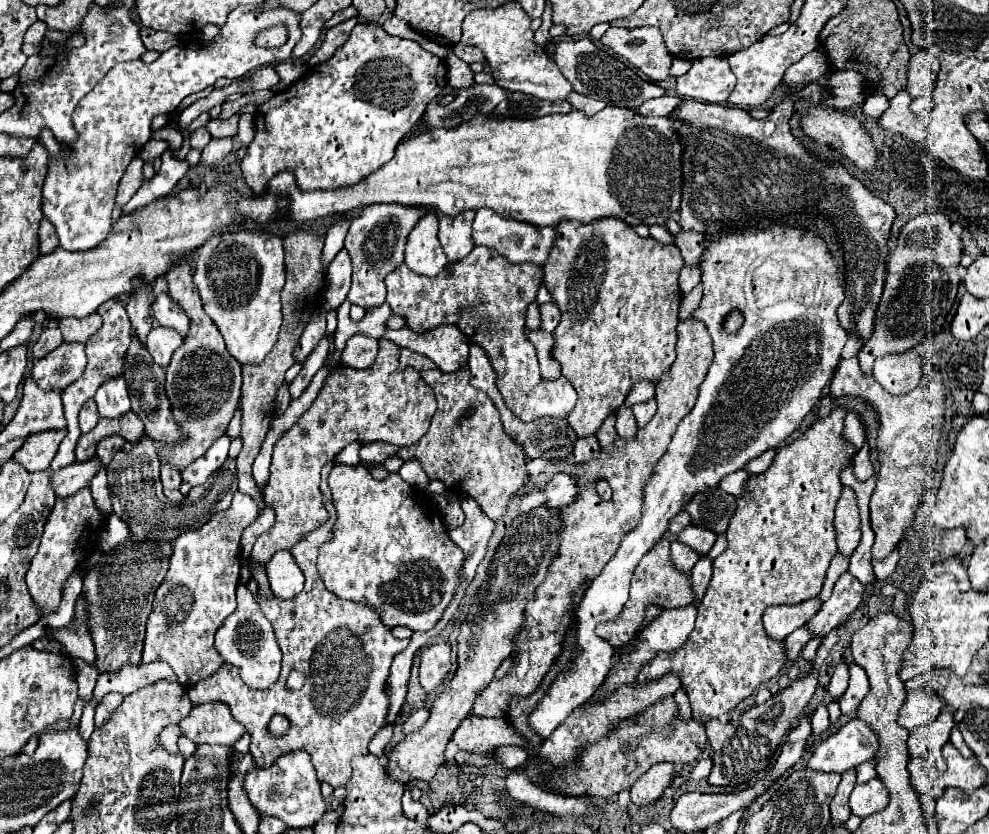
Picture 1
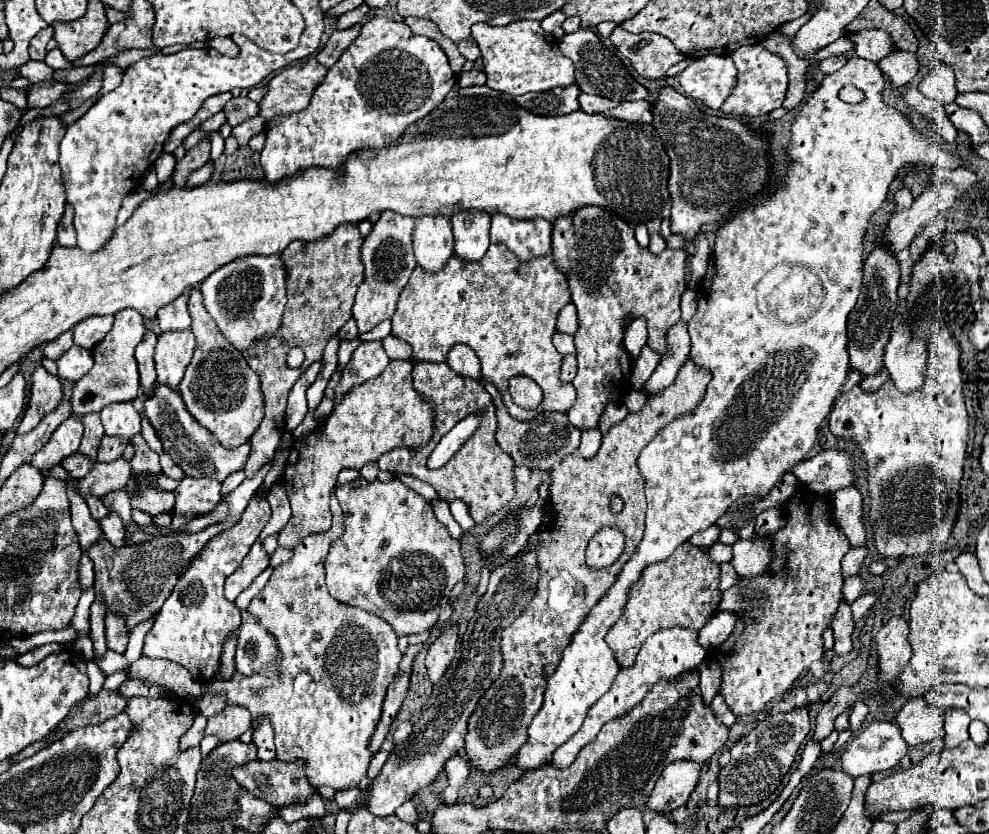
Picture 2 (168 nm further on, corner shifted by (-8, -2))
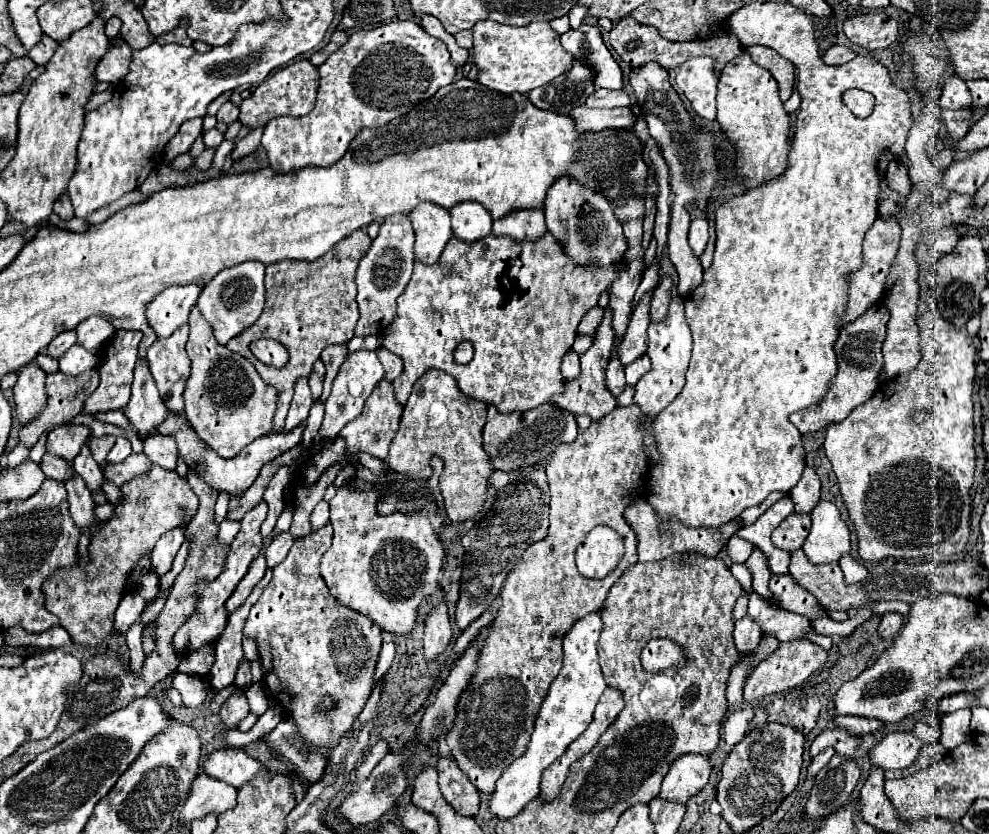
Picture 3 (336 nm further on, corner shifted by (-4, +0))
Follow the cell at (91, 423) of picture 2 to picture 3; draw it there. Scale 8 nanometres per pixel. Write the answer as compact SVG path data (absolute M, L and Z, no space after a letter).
M88 445L82 447L82 451L78 453L78 457L72 461L72 467L78 475L82 475L82 479L86 481L86 487L90 489L90 493L98 493L102 483L104 483L104 475L102 475L102 469L100 465L90 457L90 449Z

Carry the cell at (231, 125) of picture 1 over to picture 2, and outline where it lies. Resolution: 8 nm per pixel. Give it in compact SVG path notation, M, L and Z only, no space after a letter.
M308 57L308 59L304 59L304 61L298 61L298 63L294 63L294 65L290 65L290 67L286 67L286 69L282 69L282 71L278 71L270 81L268 81L268 93L264 95L264 99L262 99L262 103L260 103L260 115L258 117L254 117L254 119L250 119L250 121L246 121L246 123L242 123L242 125L234 125L232 127L232 137L236 137L238 139L238 143L242 145L242 147L246 147L248 145L248 141L256 135L256 133L260 133L260 131L264 131L264 125L274 117L274 115L288 115L288 113L294 113L294 111L300 111L302 107L306 107L308 105L308 101L310 101L310 97L312 97L312 93L314 93L314 89L322 83L322 79L326 77L326 67L322 67L322 77L320 77L320 63L316 61L316 57Z

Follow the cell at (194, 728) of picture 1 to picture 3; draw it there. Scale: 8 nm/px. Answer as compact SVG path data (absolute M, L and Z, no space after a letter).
M236 689L228 699L226 703L222 705L220 709L220 717L222 717L222 723L228 725L230 729L236 729L238 723L250 713L250 707L248 707L248 699L246 699L246 693Z

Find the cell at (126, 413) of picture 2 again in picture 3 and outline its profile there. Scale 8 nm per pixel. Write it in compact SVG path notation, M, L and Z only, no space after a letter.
M118 437L118 439L116 439L116 445L112 447L112 451L106 455L106 463L108 463L108 465L122 463L130 453L132 453L130 443L128 443L124 437Z

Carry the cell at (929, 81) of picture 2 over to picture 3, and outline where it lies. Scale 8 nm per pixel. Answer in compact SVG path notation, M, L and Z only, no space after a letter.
M960 77L946 79L942 85L940 107L942 109L968 109L970 105L972 105L972 97L966 87L966 81Z

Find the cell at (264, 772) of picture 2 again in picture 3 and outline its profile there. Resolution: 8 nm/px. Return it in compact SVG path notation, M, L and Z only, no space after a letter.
M230 747L230 749L220 749L208 755L204 761L204 773L220 779L232 787L242 787L246 781L250 781L264 765L252 757L248 757L242 749Z

